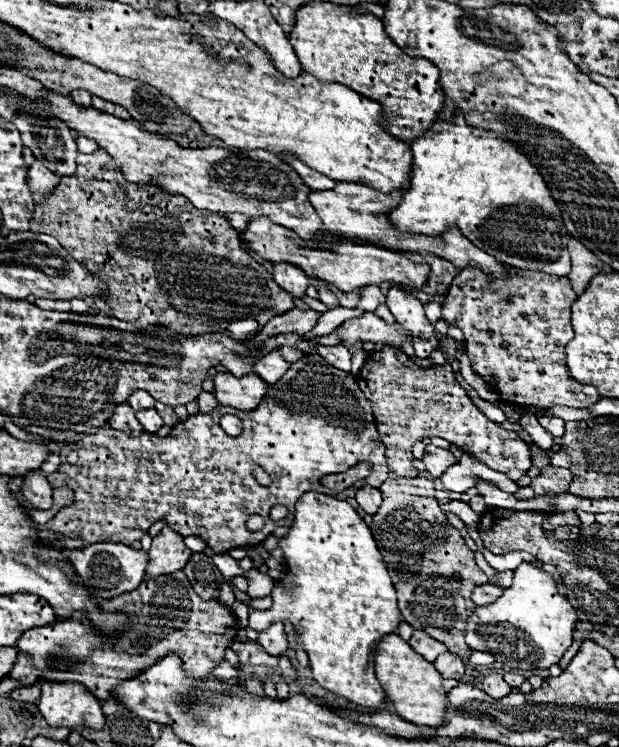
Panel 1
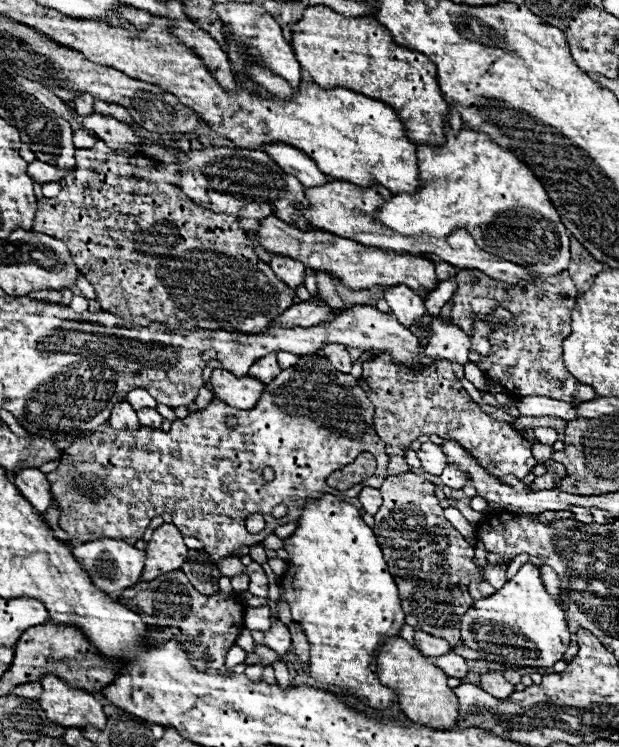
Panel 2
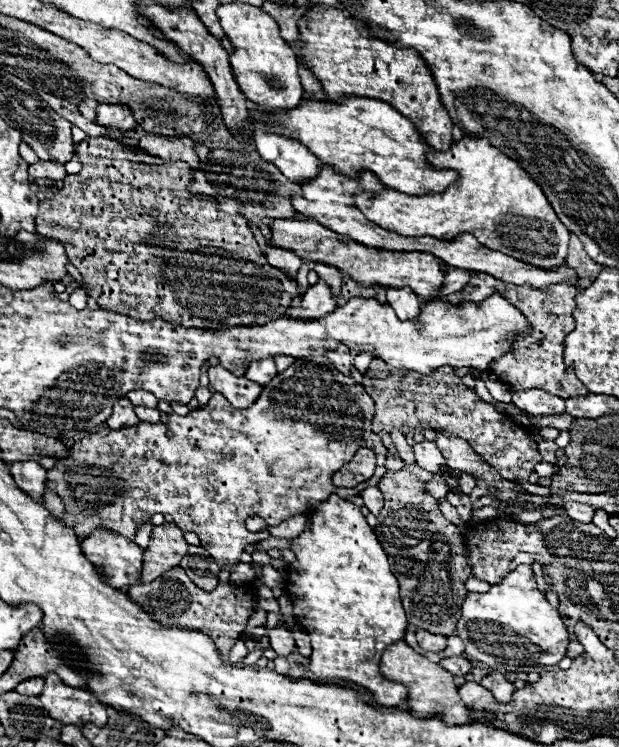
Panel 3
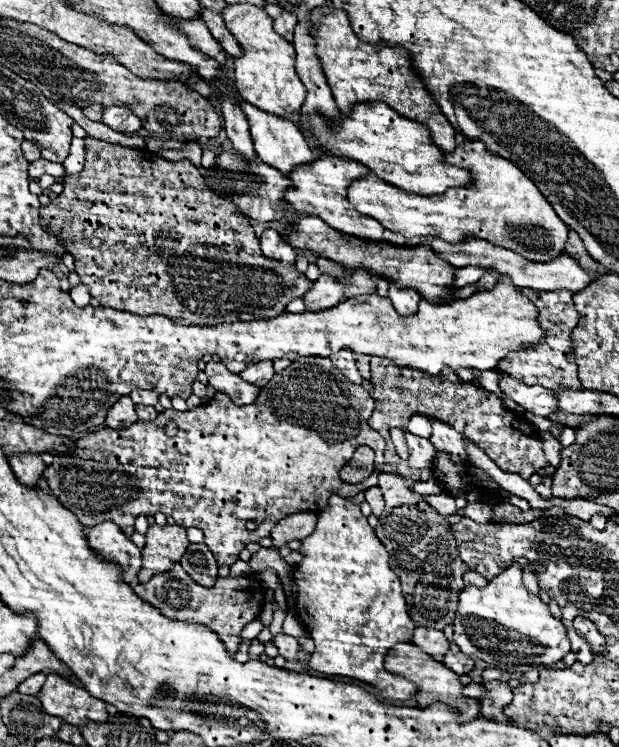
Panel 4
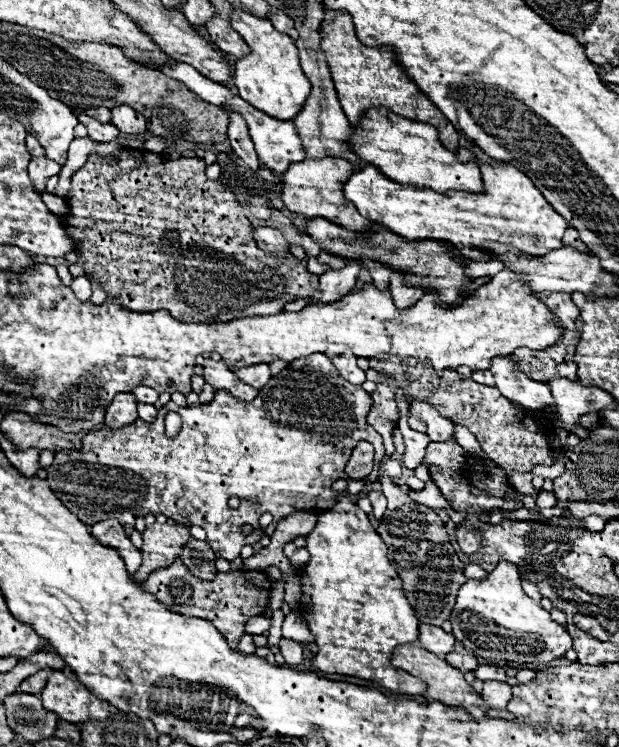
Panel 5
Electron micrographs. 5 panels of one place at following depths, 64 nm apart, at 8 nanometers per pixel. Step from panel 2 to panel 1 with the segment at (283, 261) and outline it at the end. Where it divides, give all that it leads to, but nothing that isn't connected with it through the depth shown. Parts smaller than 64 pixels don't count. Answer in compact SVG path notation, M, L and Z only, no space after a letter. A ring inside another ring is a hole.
M278 262L274 264L272 268L272 274L274 274L274 280L278 284L282 284L282 288L286 292L292 292L294 298L300 298L306 290L306 286L310 284L308 276L304 274L302 268L294 266L294 264L288 264L288 262Z

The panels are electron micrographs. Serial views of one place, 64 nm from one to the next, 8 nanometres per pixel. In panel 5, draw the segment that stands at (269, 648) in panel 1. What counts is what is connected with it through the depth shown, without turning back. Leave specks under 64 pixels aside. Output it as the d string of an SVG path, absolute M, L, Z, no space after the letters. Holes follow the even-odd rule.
M282 638L278 646L280 646L282 656L286 658L286 664L300 664L302 662L302 646L298 642Z

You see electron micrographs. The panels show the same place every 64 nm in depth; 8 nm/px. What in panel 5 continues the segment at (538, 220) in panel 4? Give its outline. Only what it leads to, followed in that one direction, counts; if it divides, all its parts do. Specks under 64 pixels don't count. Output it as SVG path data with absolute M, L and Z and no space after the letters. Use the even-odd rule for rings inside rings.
M480 162L484 176L484 194L449 190L444 194L430 189L413 189L386 178L374 164L366 164L344 184L344 196L358 212L384 224L406 240L448 240L458 246L478 246L498 242L518 248L530 256L544 256L562 246L568 222L544 200L532 180L514 166L490 166Z

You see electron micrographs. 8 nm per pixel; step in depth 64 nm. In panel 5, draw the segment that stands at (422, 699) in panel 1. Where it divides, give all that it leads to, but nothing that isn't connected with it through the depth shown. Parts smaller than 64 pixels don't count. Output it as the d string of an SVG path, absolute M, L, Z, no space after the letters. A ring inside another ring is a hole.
M404 644L400 648L394 650L392 654L392 664L396 668L406 670L412 676L422 678L428 684L428 690L422 694L426 698L426 702L442 702L444 706L462 706L464 710L468 710L474 718L482 718L488 712L488 704L482 700L482 696L464 680L464 674L458 668L452 668L446 660L438 658L436 654L420 648L418 644Z

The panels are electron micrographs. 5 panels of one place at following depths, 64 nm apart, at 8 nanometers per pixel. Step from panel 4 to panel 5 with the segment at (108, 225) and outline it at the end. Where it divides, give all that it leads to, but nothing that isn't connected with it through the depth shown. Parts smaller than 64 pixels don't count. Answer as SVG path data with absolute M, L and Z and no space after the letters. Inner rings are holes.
M124 150L114 156L106 156L106 158L98 156L98 154L90 154L86 164L80 170L76 170L72 176L72 188L66 196L66 204L68 204L68 218L60 220L60 222L62 226L66 226L68 235L76 242L76 250L80 252L78 264L84 266L84 274L98 278L98 282L104 286L104 290L110 296L114 296L114 294L120 296L122 304L136 312L168 310L180 322L186 322L186 320L228 322L228 320L236 320L240 316L270 316L270 314L282 312L286 302L292 302L298 298L310 300L312 292L316 292L316 288L318 288L318 274L310 274L304 260L298 260L292 254L288 254L288 256L264 254L256 246L256 240L252 238L252 226L244 214L242 204L236 200L236 194L222 180L208 180L206 164L200 158L166 160L158 154L140 152L140 150Z

